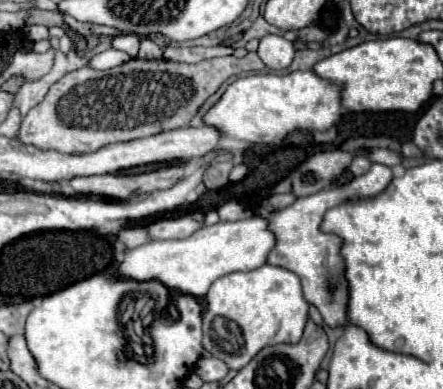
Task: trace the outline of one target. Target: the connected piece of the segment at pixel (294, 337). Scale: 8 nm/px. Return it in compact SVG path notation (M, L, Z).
M265 263L259 269L247 273L229 273L219 277L207 293L207 311L203 315L203 345L213 357L223 359L231 369L243 369L261 349L279 343L297 343L303 335L305 323L309 319L309 305L303 299L299 277L283 267Z

